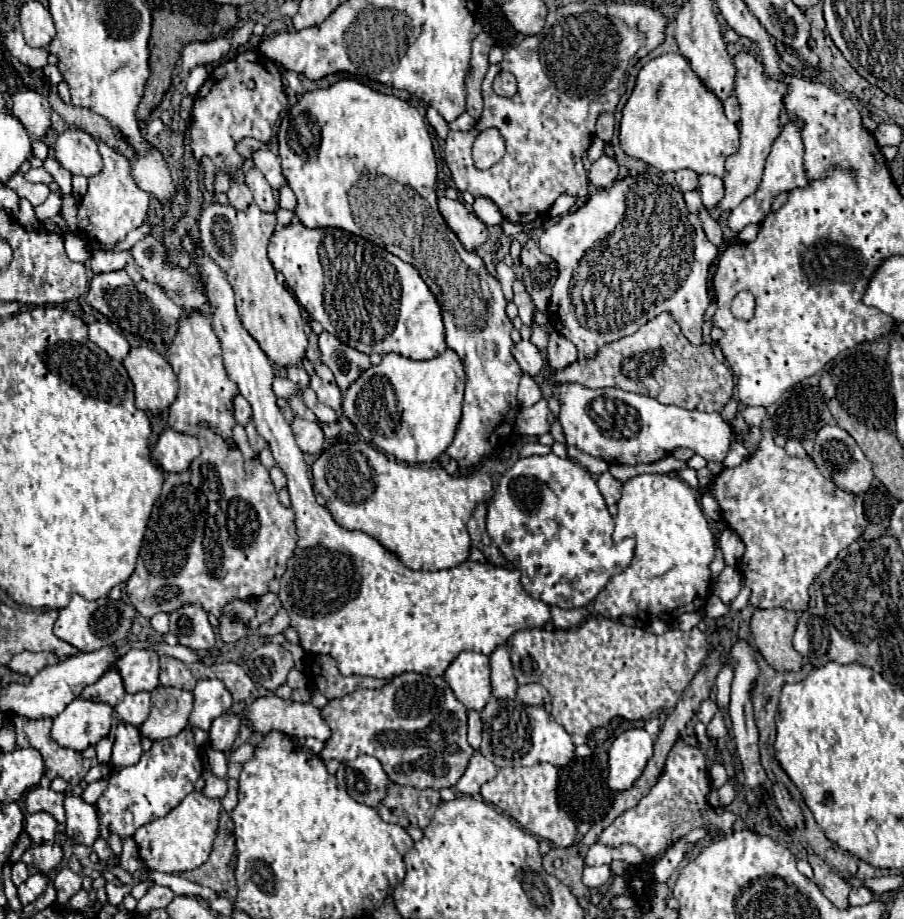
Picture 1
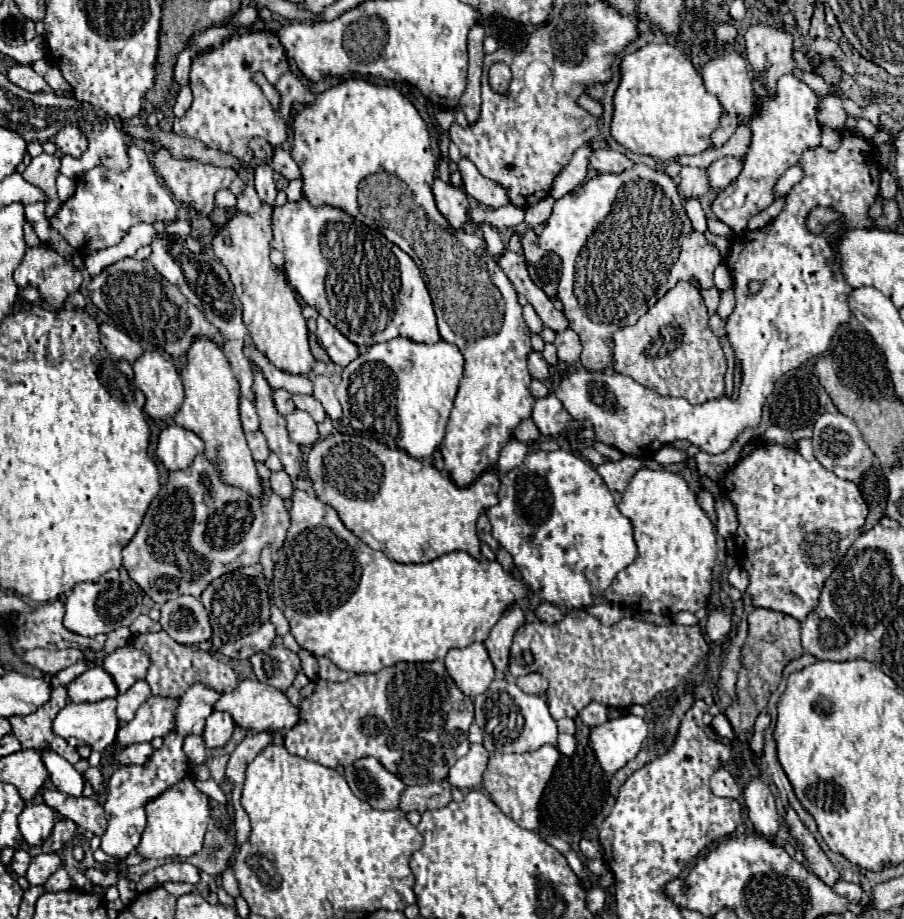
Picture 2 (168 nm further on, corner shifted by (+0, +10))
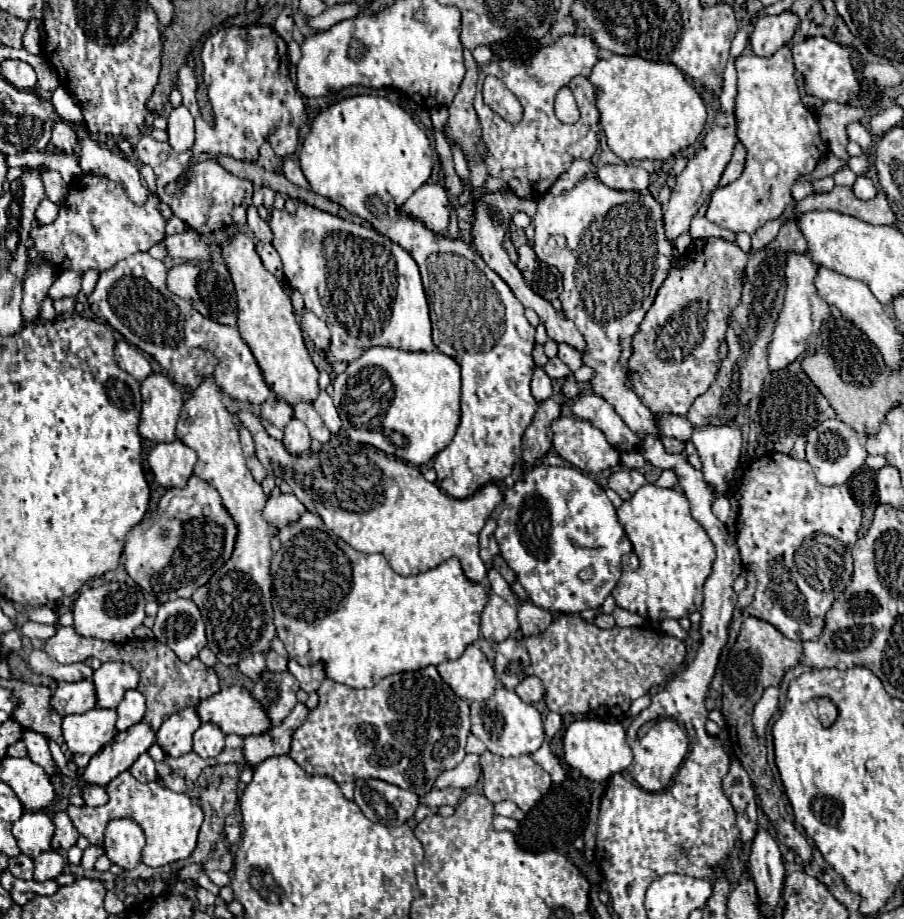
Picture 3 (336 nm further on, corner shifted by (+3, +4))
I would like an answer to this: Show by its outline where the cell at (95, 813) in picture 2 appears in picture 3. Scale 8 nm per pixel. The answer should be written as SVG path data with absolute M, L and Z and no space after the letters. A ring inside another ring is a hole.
M122 772L116 776L108 786L108 796L110 802L104 806L68 806L66 814L70 816L72 824L76 830L88 838L90 844L102 844L104 838L104 828L110 820L114 818L132 818L136 820L144 834L146 834L146 846L142 850L142 862L146 866L158 868L158 866L168 866L178 860L186 860L194 848L196 848L196 838L198 830L202 824L202 808L188 796L188 794L178 794L172 792L170 788L162 786L160 782L140 782L136 780L130 772Z

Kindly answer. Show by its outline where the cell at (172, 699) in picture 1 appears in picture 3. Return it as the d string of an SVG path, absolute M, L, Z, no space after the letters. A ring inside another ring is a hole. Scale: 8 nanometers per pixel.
M142 720L134 726L130 726L124 732L118 732L108 746L104 746L100 752L96 752L86 766L82 778L90 784L106 786L110 780L114 780L120 772L128 770L132 762L144 754L152 744L156 742L154 728Z

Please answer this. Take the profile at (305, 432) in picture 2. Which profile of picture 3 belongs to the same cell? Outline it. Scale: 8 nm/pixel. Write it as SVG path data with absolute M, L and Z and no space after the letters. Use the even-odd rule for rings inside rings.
M292 418L284 428L284 446L290 454L304 454L310 450L310 434L304 422L298 418Z

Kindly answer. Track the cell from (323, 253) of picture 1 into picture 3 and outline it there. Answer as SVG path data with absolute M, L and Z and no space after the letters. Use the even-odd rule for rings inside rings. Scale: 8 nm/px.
M298 202L294 214L286 210L274 210L268 224L274 234L272 246L282 258L284 276L290 288L298 290L306 308L322 316L330 326L330 356L324 356L330 364L340 360L352 362L372 346L392 346L414 352L432 352L436 348L430 336L430 312L420 272L414 264L414 258L400 250L400 246L394 246L394 242L382 234L376 234L372 228L346 222L340 216L332 216L304 202Z

